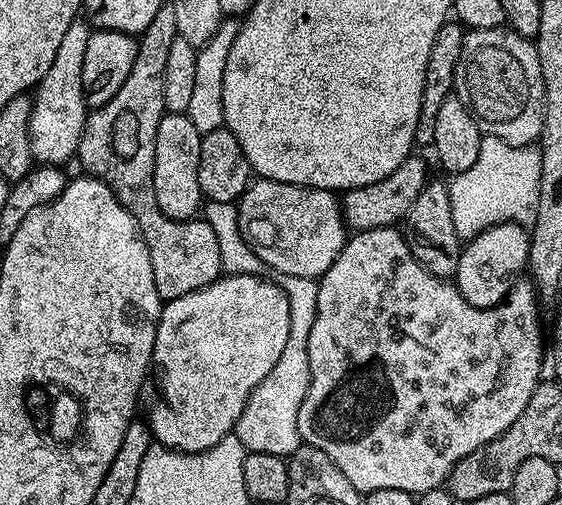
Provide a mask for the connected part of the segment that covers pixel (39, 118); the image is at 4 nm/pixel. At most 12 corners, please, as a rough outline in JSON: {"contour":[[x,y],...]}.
{"contour":[[69,25],[34,88],[32,158],[78,154],[89,108],[82,62],[93,30]]}

